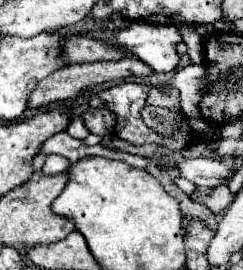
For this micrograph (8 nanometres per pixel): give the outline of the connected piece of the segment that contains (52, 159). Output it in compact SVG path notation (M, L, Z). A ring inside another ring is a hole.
M46 156L42 172L44 174L60 174L60 172L64 172L68 168L70 168L70 160L66 160L62 156Z

